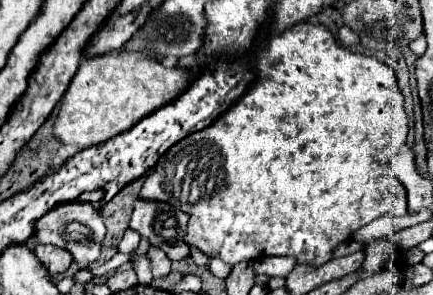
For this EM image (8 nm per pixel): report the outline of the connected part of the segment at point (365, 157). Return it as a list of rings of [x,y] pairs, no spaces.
[[[297,23],[291,29],[285,29],[285,33],[279,33],[275,37],[267,39],[267,45],[263,45],[261,53],[253,59],[253,67],[257,69],[257,81],[247,89],[243,99],[239,99],[227,113],[223,113],[213,125],[205,127],[203,131],[197,131],[179,143],[175,143],[155,165],[155,169],[147,175],[145,185],[139,193],[139,199],[143,201],[159,201],[159,203],[171,203],[179,211],[189,215],[187,223],[187,235],[185,241],[191,247],[197,247],[205,255],[219,257],[229,265],[241,263],[241,261],[255,261],[263,257],[273,255],[289,255],[295,257],[299,263],[311,263],[311,265],[323,265],[333,257],[333,251],[343,241],[351,239],[351,235],[371,223],[373,219],[393,213],[393,215],[405,215],[407,213],[407,193],[403,189],[403,183],[397,181],[391,159],[399,151],[399,147],[405,143],[407,137],[407,115],[403,111],[403,95],[397,83],[397,77],[391,67],[381,63],[375,57],[353,53],[345,47],[341,47],[331,31],[323,25],[309,25],[309,23]]]

